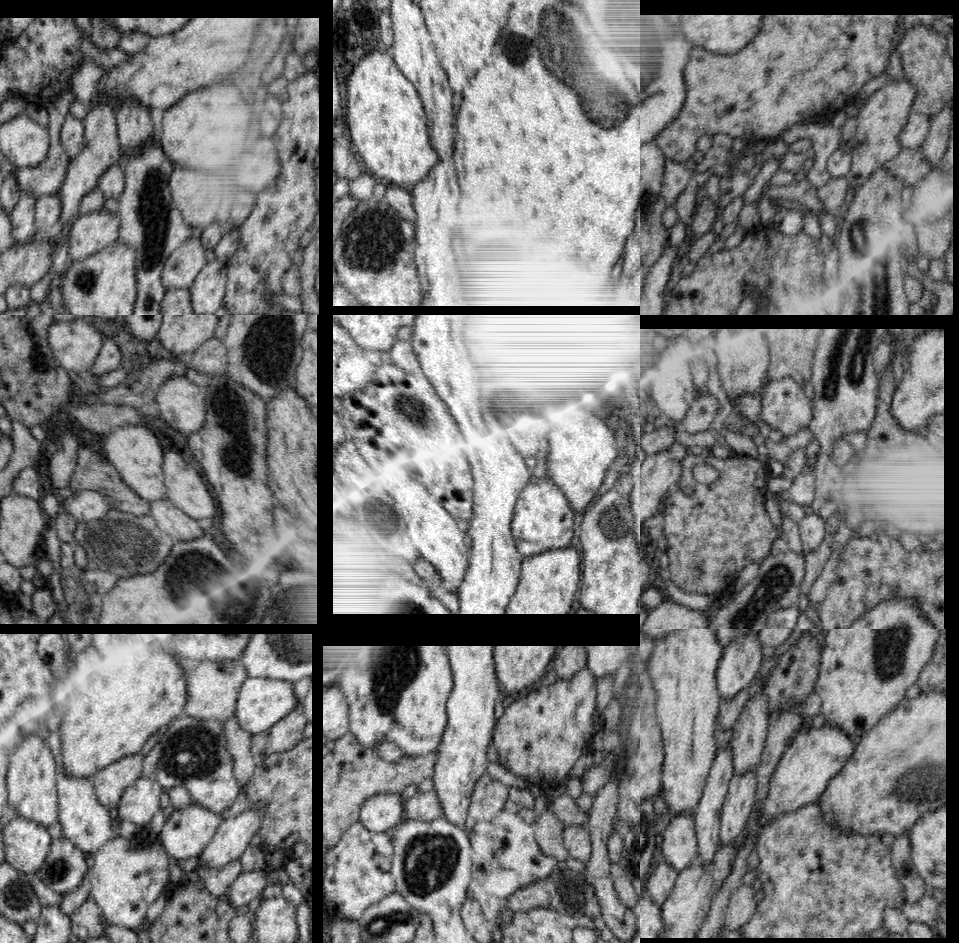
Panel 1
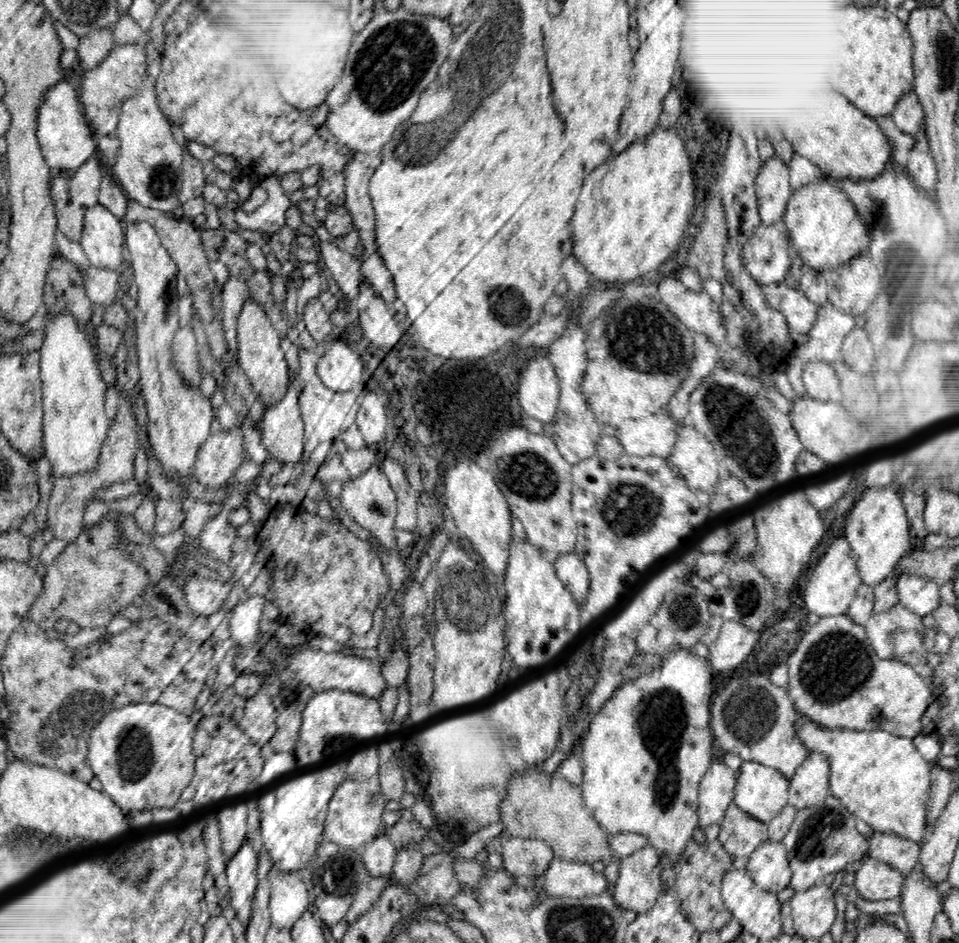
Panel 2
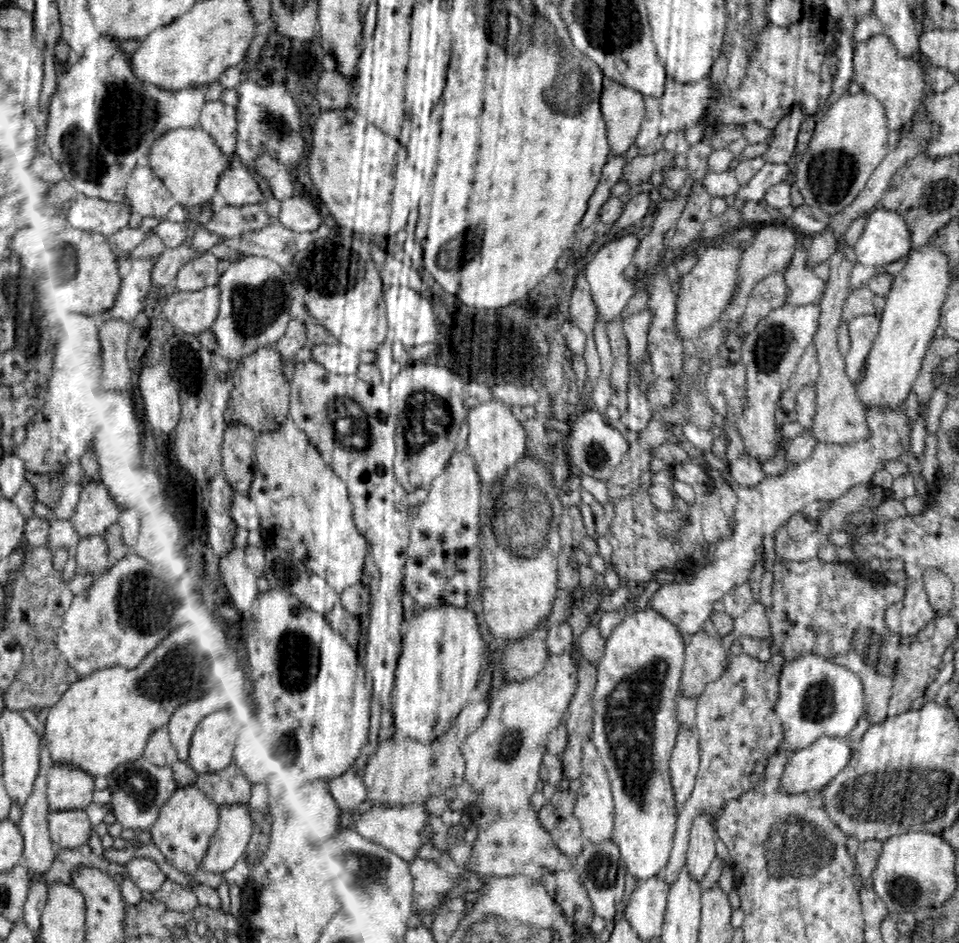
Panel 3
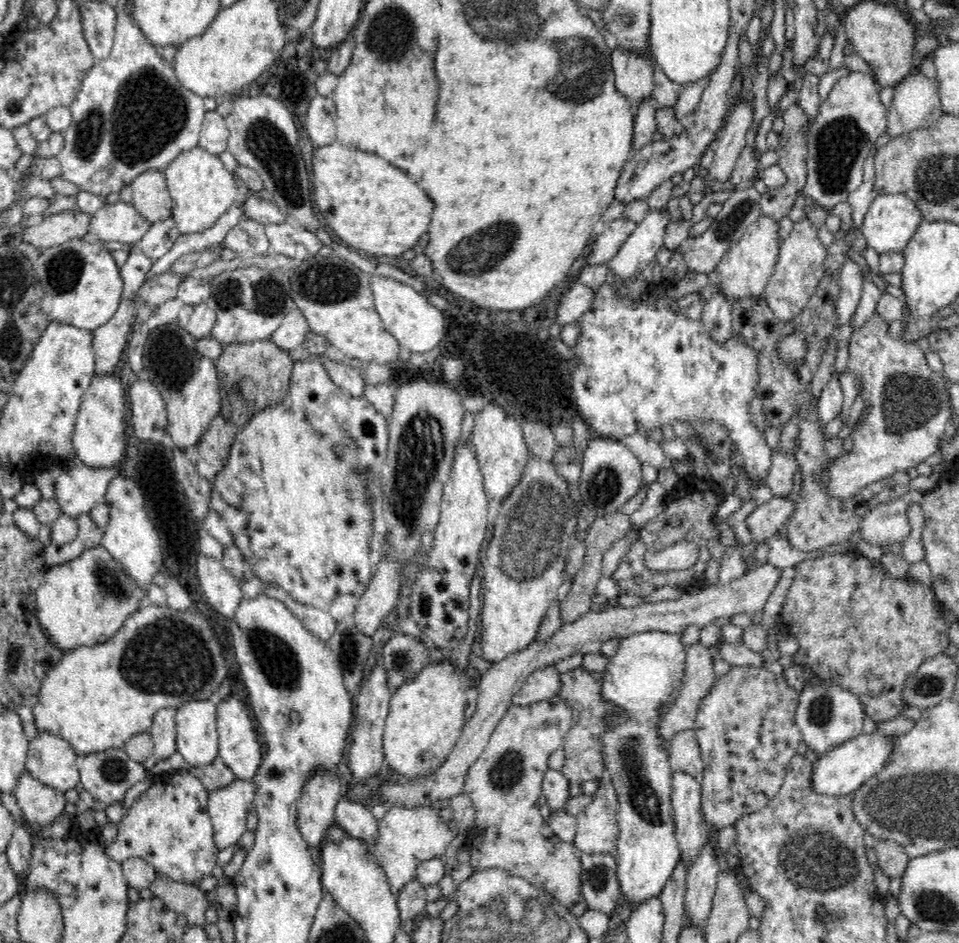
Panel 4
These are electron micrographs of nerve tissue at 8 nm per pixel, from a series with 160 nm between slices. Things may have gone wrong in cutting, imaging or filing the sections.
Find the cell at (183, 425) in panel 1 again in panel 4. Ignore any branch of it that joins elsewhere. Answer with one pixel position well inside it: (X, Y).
(148, 410)

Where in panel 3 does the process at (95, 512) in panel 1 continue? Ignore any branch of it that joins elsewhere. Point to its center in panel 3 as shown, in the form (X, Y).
(96, 511)

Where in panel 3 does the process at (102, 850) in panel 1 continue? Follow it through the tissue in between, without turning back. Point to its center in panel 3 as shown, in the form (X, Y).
(63, 924)

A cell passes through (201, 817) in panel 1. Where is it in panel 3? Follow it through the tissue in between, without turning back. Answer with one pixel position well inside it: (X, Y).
(147, 874)

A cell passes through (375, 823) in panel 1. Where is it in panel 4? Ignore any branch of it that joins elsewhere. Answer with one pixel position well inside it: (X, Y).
(317, 806)

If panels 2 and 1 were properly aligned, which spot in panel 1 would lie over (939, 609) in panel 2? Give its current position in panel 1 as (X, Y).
(88, 512)

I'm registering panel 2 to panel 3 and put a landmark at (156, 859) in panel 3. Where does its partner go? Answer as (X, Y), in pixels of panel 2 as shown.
(797, 903)

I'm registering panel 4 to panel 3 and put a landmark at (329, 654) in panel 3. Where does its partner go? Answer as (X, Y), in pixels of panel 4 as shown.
(318, 677)

